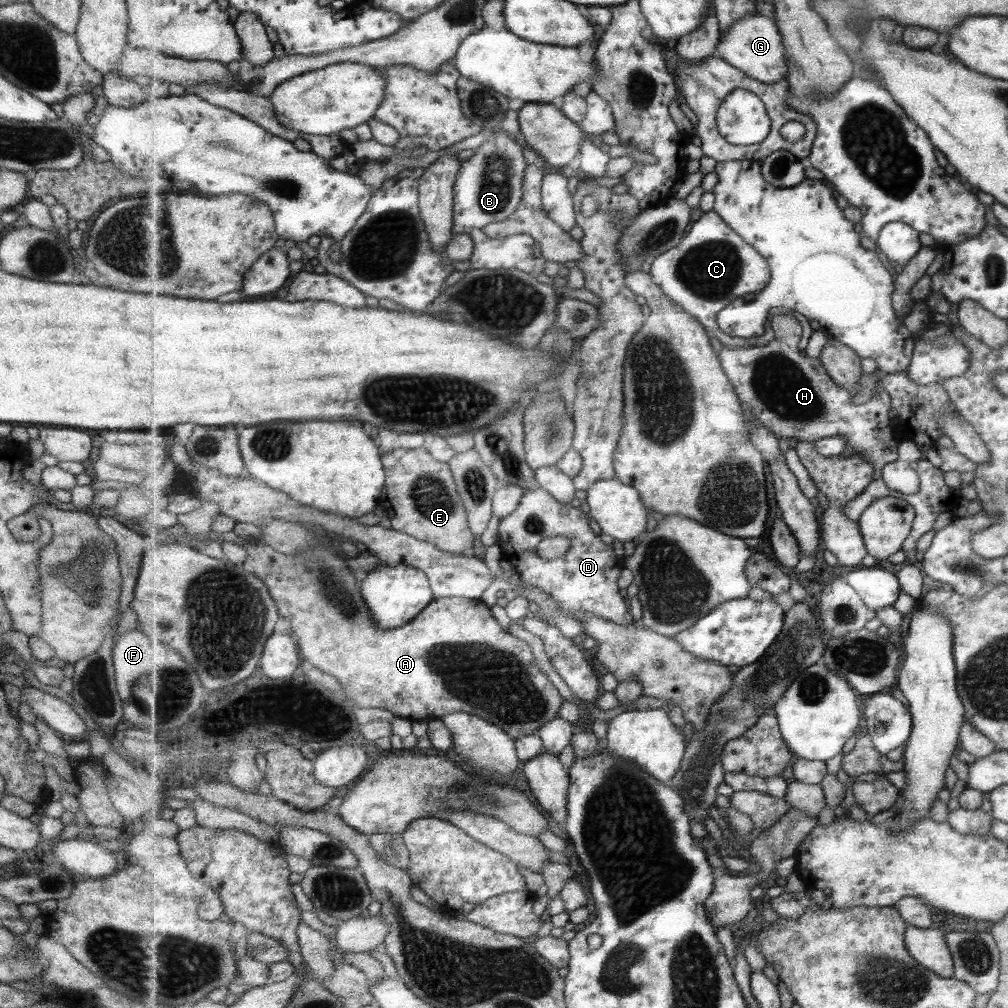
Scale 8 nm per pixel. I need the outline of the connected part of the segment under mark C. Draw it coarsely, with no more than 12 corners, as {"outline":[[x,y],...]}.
{"outline":[[707,211],[651,263],[665,295],[724,347],[718,316],[772,281],[769,261]]}

